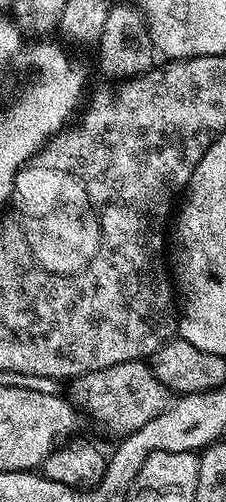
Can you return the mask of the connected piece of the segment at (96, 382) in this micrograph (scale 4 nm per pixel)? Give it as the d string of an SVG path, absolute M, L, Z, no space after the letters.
M127 361L78 375L68 387L67 395L72 406L80 414L82 411L90 415L103 430L110 431L116 437L135 433L135 429L143 429L151 417L159 417L159 413L163 413L163 409L167 409L171 402L171 392L160 383L152 366L145 361Z

